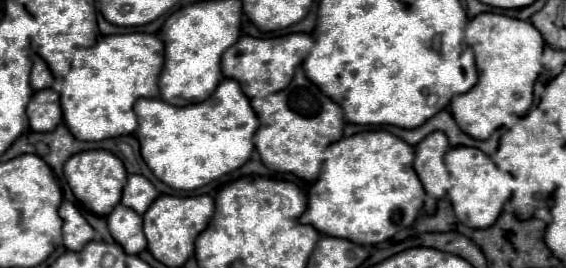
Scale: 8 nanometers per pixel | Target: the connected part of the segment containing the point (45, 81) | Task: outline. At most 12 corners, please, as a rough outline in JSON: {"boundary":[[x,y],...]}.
{"boundary":[[33,55],[31,87],[51,87],[55,81],[47,63]]}

